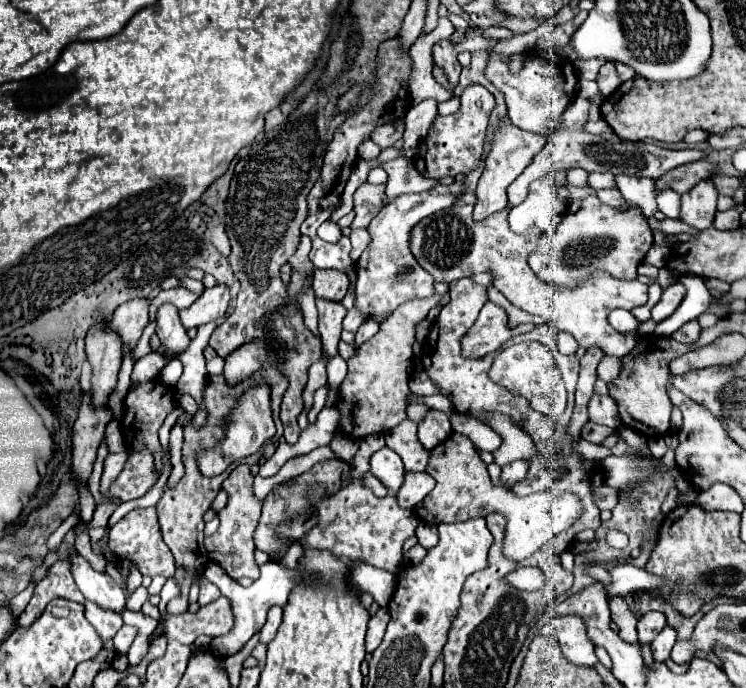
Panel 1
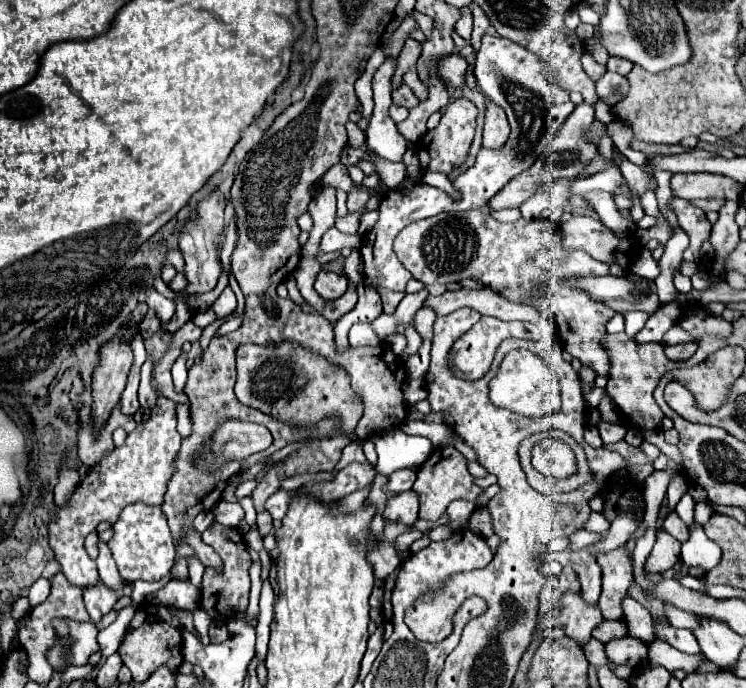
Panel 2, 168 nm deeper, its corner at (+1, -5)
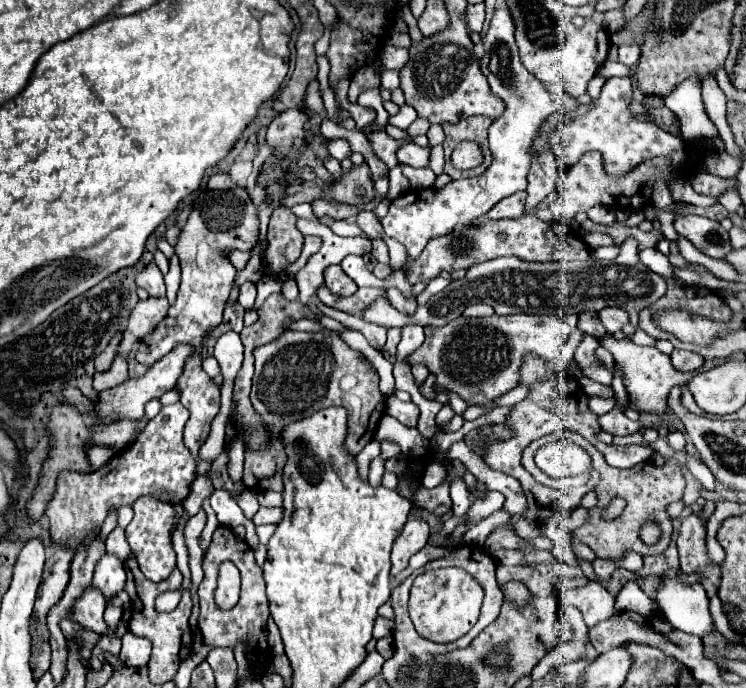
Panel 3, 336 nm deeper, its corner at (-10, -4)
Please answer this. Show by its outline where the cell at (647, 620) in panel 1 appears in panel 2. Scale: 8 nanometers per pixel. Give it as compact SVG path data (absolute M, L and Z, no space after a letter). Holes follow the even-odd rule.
M627 635L623 639L617 639L617 641L611 641L609 645L605 645L605 653L613 663L625 663L629 667L639 667L639 665L647 663L649 643Z

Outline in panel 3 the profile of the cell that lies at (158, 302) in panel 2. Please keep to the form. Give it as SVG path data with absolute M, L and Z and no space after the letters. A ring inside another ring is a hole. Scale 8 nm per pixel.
M154 262L142 268L142 272L136 276L136 284L142 286L150 296L166 296L164 278Z

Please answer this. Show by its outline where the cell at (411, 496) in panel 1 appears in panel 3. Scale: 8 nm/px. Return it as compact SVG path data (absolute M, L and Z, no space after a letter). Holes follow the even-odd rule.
M422 518L408 520L404 524L402 534L396 538L396 542L392 546L392 570L390 570L390 574L396 576L398 572L402 572L408 566L410 556L416 554L418 550L422 550L426 546L428 538L430 538L430 528Z

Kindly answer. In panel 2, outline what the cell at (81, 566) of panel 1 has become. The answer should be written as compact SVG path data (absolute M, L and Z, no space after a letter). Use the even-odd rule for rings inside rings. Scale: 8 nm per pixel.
M159 397L149 421L137 425L121 447L115 447L109 457L89 469L87 477L77 485L67 507L57 507L55 519L49 523L49 543L69 583L77 585L79 589L87 589L89 585L97 585L101 581L95 561L91 561L83 549L85 535L95 531L101 521L115 525L125 505L137 501L145 505L163 503L167 481L173 475L173 459L181 445L181 435L177 433L175 423L175 403L167 397Z

